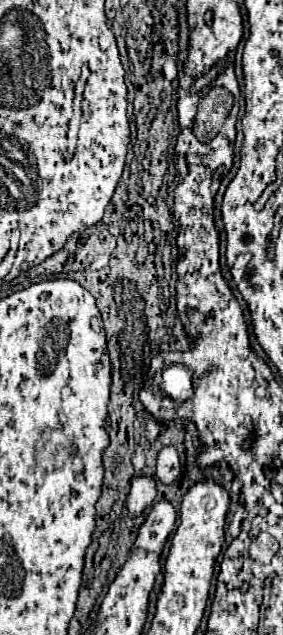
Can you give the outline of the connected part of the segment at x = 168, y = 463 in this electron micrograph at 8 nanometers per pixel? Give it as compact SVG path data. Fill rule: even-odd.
M164 447L158 455L158 463L156 463L156 477L160 481L176 481L180 475L180 461L178 461L178 453L174 447Z

